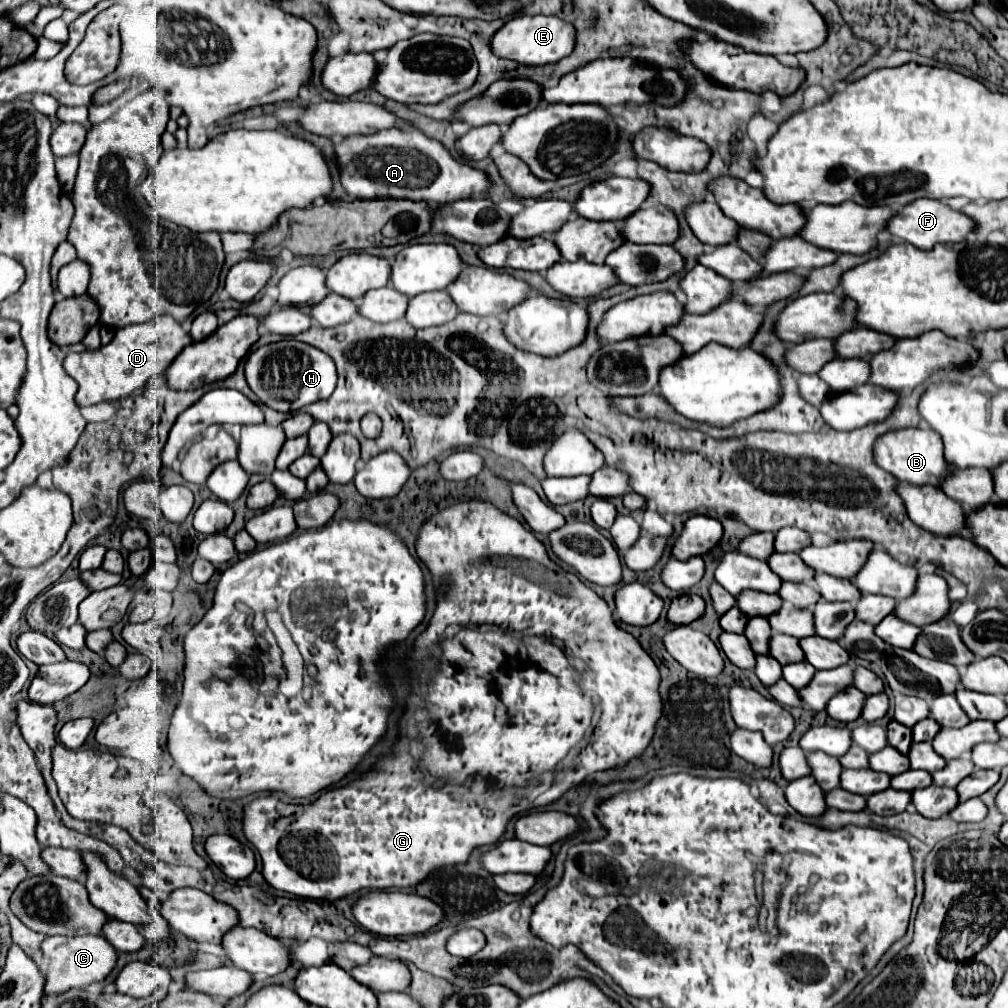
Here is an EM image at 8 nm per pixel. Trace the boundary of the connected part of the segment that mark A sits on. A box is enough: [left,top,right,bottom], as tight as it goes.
[333,127,489,209]

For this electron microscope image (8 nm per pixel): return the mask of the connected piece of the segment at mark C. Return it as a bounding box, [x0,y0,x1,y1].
[41,935,117,993]

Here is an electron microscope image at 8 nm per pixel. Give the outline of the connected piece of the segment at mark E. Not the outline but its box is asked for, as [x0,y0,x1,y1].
[491,15,575,65]

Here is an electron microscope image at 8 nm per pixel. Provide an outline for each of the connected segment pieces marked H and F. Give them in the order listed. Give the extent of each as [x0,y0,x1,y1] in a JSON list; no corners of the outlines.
[[245,339,337,413],[887,199,973,251]]

